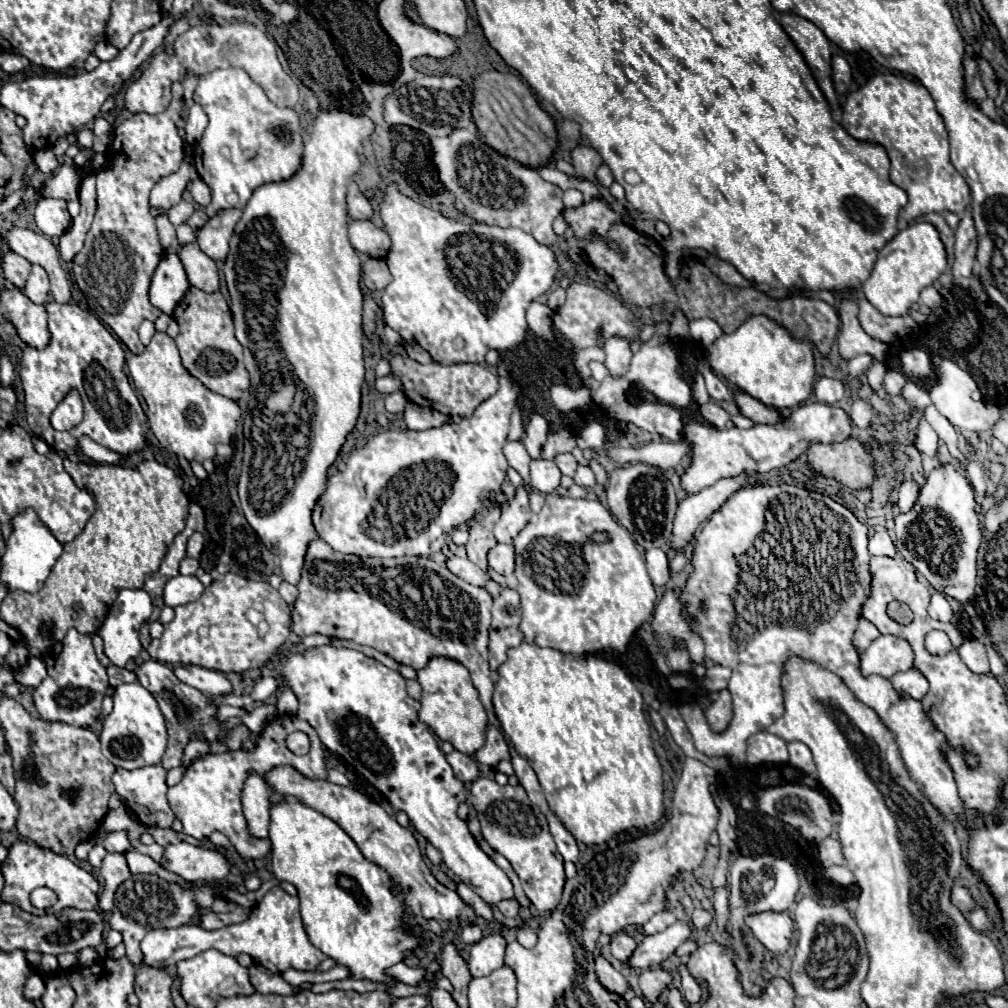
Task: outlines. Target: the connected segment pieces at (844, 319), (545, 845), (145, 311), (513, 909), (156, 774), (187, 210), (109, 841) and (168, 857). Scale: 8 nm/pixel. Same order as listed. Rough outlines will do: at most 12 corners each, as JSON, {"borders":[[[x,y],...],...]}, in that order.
{"borders":[[[858,304],[838,308],[842,360],[870,354],[884,360],[886,344],[870,338],[858,322]],[[472,782],[484,840],[536,910],[566,876],[544,812],[520,784]],[[184,88],[98,172],[72,268],[90,310],[136,354],[164,258],[148,194],[184,159]],[[502,900],[498,910],[506,918],[516,918],[520,904],[516,900]],[[162,764],[116,768],[116,792],[144,826],[170,828]],[[182,200],[168,211],[176,227],[185,223],[194,211],[192,203]],[[100,832],[108,852],[128,852],[126,832]],[[166,846],[162,866],[188,882],[228,876],[216,848]]]}

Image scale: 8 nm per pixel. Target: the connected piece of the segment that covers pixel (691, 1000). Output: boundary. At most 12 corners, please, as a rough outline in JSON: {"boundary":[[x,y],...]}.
{"boundary":[[682,968],[682,996],[694,1006],[702,1000],[700,984]]}

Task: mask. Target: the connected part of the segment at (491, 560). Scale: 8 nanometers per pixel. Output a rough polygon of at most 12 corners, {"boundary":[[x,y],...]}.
{"boundary":[[496,544],[488,552],[494,572],[512,576],[514,546]]}

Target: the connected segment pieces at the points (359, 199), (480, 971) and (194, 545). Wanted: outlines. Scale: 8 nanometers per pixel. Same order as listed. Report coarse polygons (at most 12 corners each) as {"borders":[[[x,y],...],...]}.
{"borders":[[[356,182],[348,186],[348,216],[366,220],[372,216],[372,206],[358,190]],[[488,934],[470,950],[472,976],[504,964],[506,940]],[[200,532],[188,540],[188,556],[198,558],[205,540]]]}

